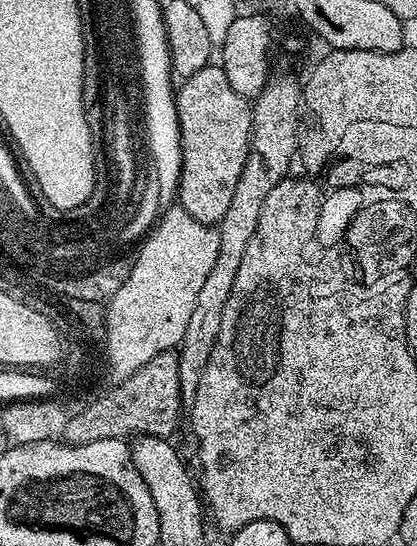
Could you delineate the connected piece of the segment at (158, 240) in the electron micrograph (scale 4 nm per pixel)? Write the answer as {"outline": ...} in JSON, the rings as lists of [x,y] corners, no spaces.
{"outline":[[[183,208],[166,209],[151,229],[131,273],[126,273],[123,291],[115,296],[111,307],[111,363],[121,373],[136,365],[145,366],[157,354],[178,349],[193,306],[197,306],[197,294],[209,278],[213,262],[217,262],[218,231],[197,222]]]}

